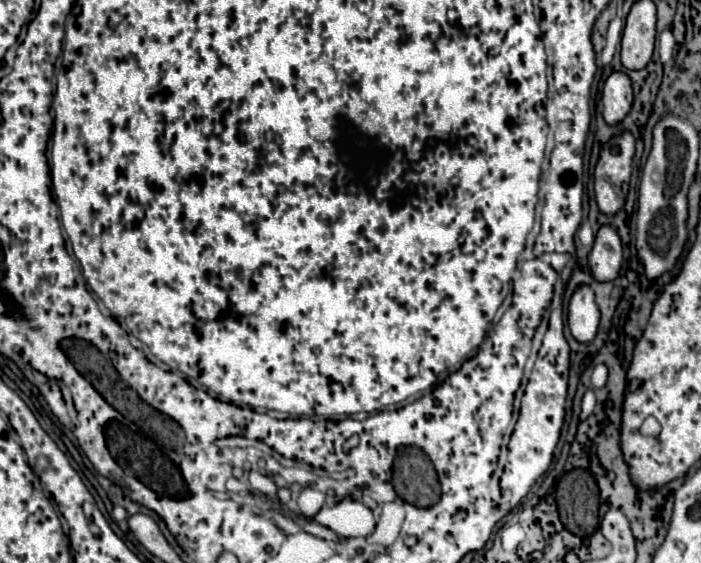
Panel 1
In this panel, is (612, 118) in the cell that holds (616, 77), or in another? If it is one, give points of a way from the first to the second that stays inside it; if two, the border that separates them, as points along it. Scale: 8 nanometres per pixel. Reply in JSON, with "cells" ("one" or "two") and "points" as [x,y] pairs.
{"cells":"one","points":[[619,98]]}

